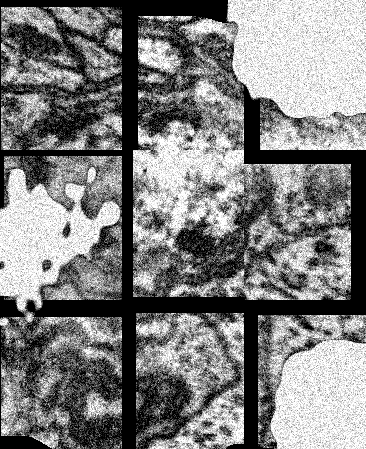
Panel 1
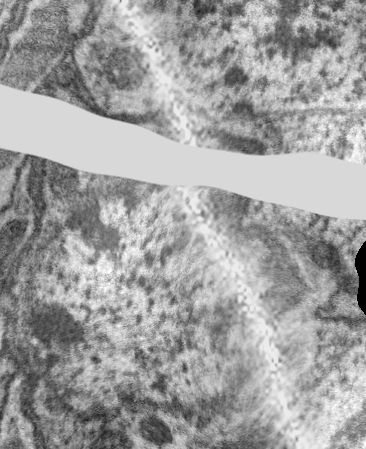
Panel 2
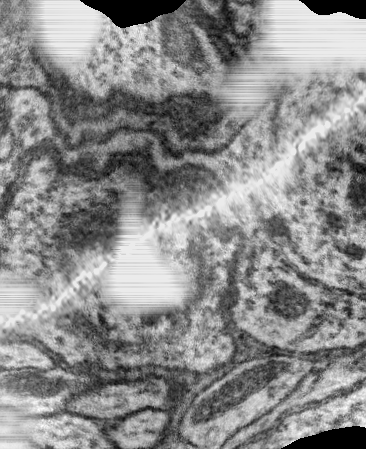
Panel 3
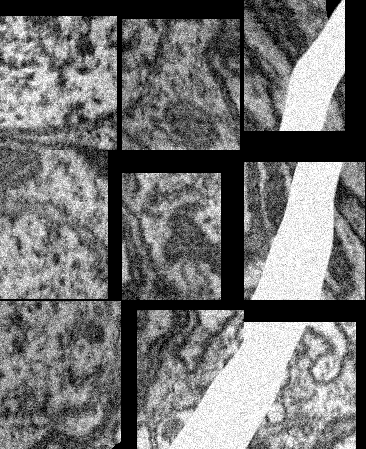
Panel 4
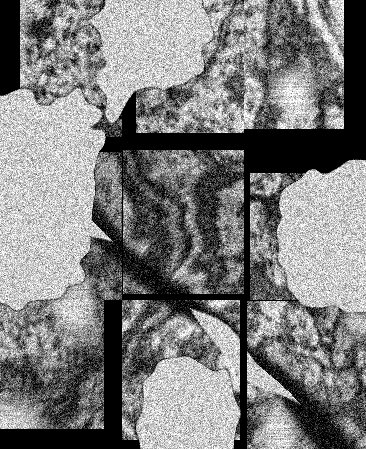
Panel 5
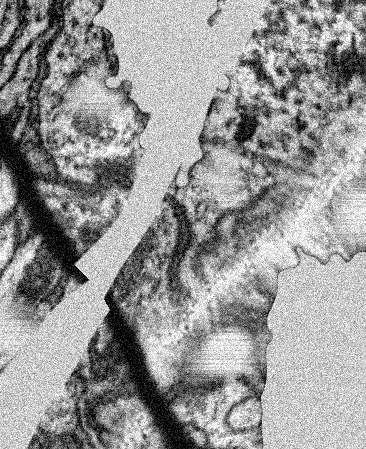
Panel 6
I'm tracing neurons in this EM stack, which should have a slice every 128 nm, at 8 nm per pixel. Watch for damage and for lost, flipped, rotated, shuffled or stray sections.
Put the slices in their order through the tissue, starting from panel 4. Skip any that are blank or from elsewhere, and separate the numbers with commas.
4, 5, 6, 3, 1, 2

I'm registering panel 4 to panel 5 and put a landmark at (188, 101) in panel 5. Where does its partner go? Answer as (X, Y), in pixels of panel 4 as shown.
(138, 124)

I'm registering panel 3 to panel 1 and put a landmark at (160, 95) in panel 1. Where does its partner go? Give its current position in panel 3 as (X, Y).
(116, 383)

